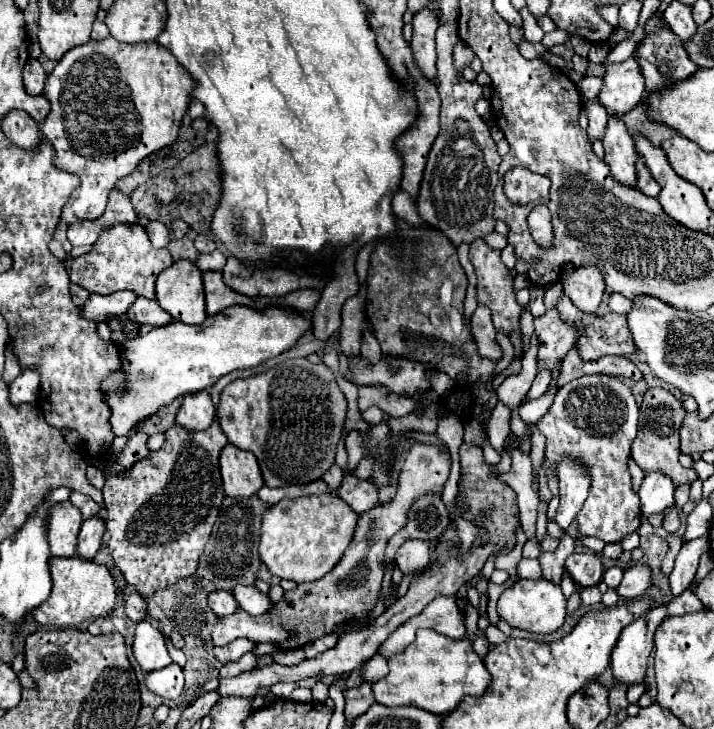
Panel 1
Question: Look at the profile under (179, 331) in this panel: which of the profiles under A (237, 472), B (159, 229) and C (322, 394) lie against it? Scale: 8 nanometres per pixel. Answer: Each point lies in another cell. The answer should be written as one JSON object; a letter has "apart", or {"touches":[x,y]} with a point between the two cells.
{"A":"apart","B":"apart","C":{"touches":[196,392]}}

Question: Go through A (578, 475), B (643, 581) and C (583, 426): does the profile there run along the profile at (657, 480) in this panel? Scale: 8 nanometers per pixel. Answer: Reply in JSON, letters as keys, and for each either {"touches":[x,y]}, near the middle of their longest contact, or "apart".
{"A":"apart","B":"apart","C":{"touches":[640,504]}}

